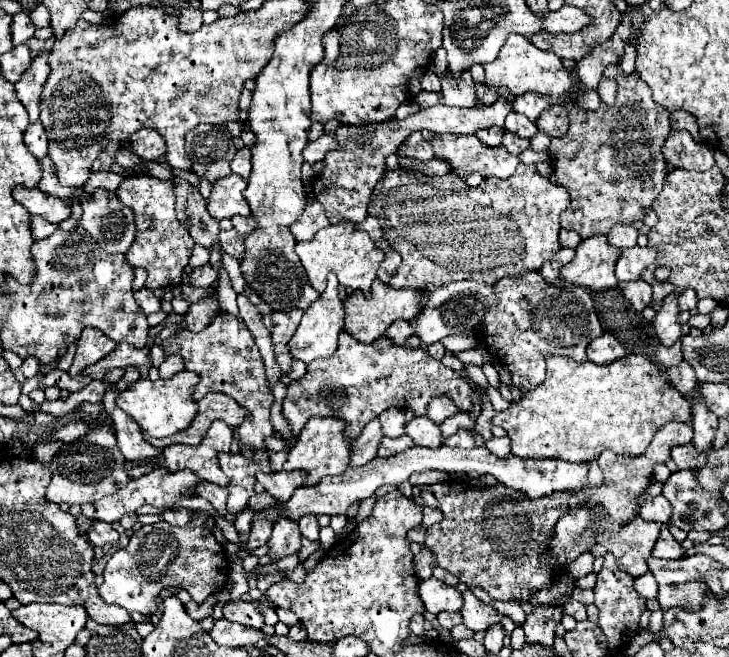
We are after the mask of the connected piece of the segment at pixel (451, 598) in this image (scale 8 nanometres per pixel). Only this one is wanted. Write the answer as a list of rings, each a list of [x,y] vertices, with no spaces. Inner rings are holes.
[[[436,578],[422,580],[420,584],[420,598],[428,612],[440,614],[444,610],[448,612],[460,612],[462,610],[462,594],[454,586],[446,586],[444,582]]]

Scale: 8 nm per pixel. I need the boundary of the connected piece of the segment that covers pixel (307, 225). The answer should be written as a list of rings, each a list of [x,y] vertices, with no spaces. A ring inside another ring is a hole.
[[[318,200],[310,202],[304,212],[298,216],[298,222],[294,222],[294,226],[290,226],[290,232],[296,236],[296,242],[304,242],[304,240],[310,240],[314,238],[314,234],[320,230],[320,228],[326,228],[330,222],[324,214],[324,208]]]

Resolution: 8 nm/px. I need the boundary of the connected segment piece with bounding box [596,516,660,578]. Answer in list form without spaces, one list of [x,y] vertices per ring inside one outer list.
[[[640,516],[634,522],[626,522],[618,534],[600,534],[596,542],[602,544],[610,554],[614,554],[616,564],[622,572],[638,578],[648,570],[648,556],[658,540],[660,524],[646,522]]]

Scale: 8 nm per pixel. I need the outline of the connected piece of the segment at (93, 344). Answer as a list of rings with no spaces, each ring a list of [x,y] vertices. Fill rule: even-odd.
[[[84,328],[78,342],[76,342],[76,356],[74,362],[68,370],[68,374],[72,378],[76,378],[86,366],[96,364],[98,360],[102,360],[106,354],[110,354],[116,348],[116,342],[110,340],[106,334],[102,334],[102,330],[98,328]]]

